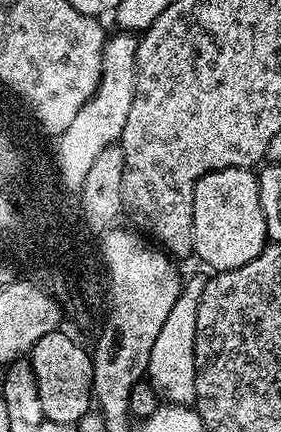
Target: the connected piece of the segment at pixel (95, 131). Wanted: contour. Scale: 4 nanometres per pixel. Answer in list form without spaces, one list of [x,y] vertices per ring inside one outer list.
[[[115,31],[115,34],[108,36],[103,42],[103,58],[101,59],[101,79],[99,86],[95,89],[95,93],[85,103],[85,107],[81,107],[81,111],[77,111],[74,115],[74,122],[70,128],[59,135],[59,141],[62,149],[58,150],[58,158],[63,164],[63,178],[65,183],[62,188],[69,191],[79,191],[82,184],[85,183],[85,177],[89,172],[89,167],[97,160],[97,155],[116,144],[119,137],[125,131],[125,119],[129,119],[129,107],[133,107],[133,91],[135,90],[135,64],[137,63],[137,47],[139,46],[139,37],[134,33],[126,31]]]

